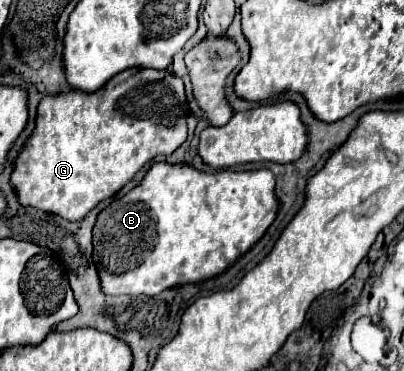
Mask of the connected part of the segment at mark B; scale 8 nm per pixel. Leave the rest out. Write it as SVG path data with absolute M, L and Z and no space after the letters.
M152 163L144 179L124 197L100 211L94 231L92 259L106 295L158 295L164 289L200 283L220 275L242 257L270 227L278 211L274 173L258 171L196 171L188 165Z

